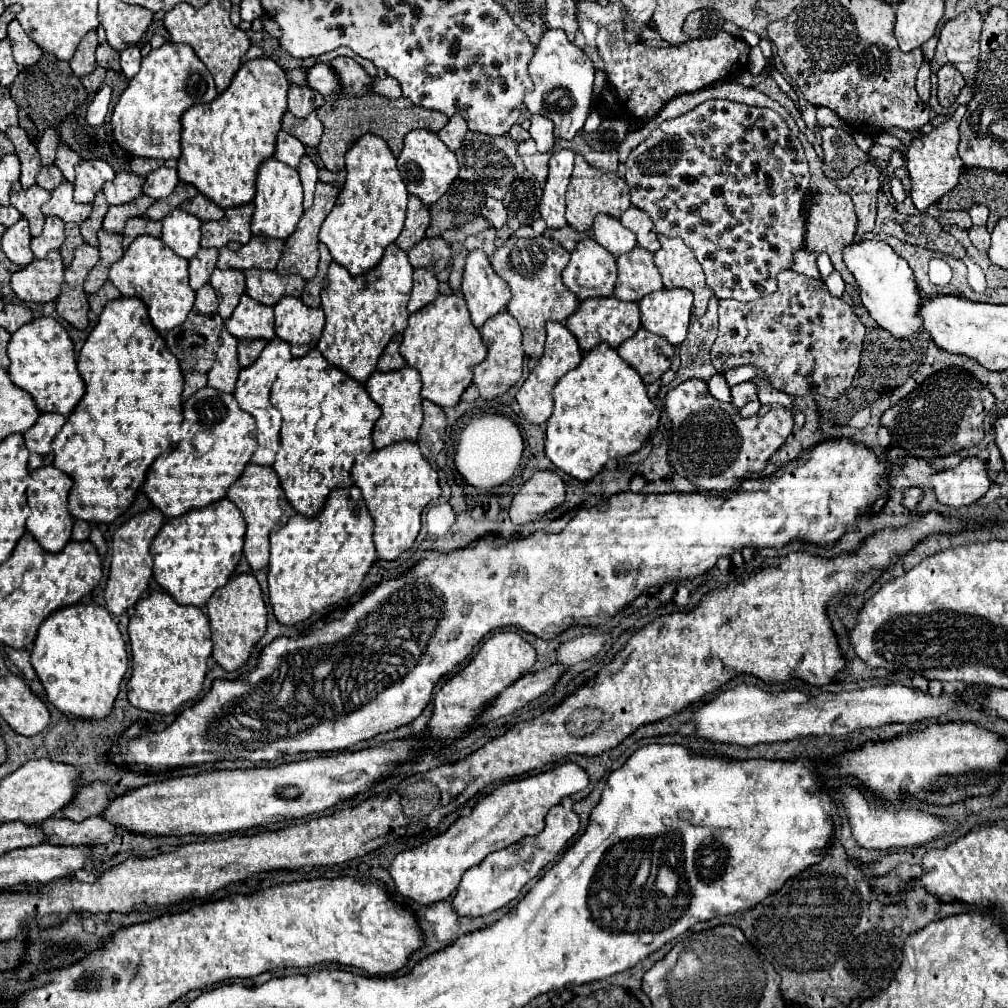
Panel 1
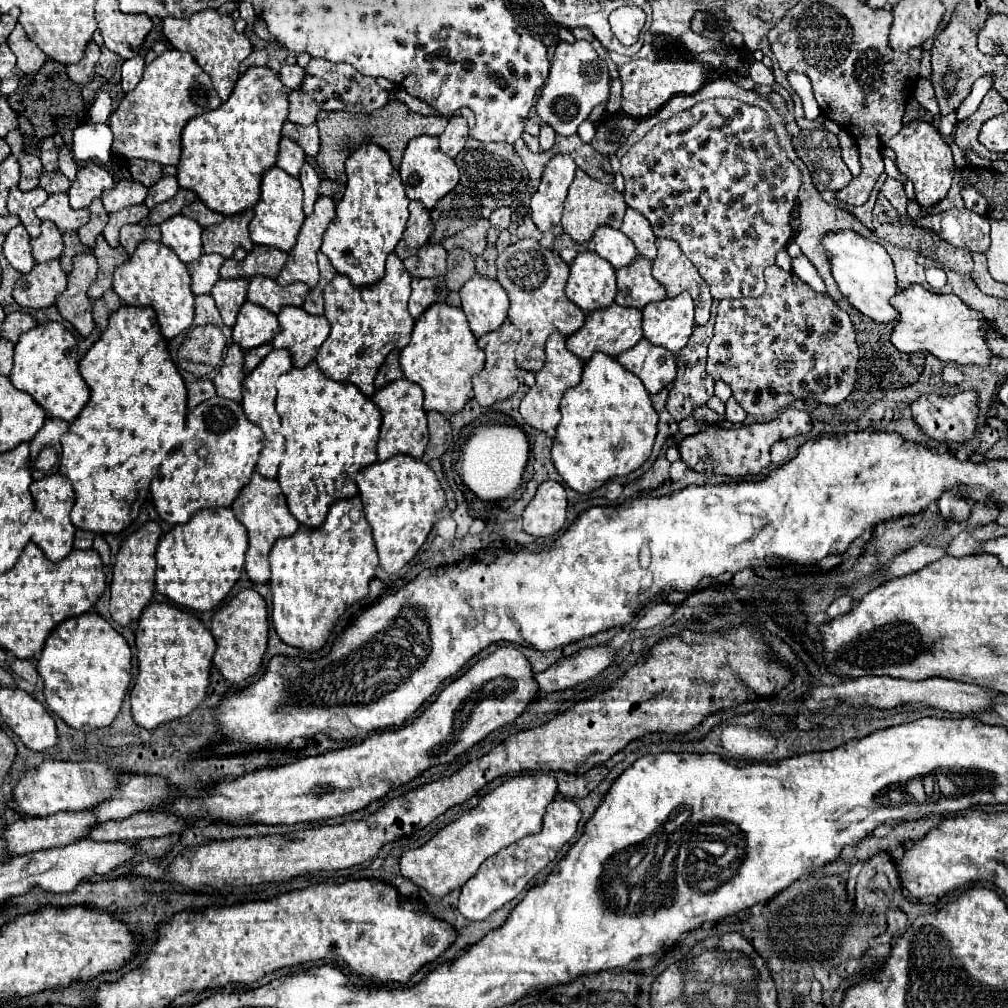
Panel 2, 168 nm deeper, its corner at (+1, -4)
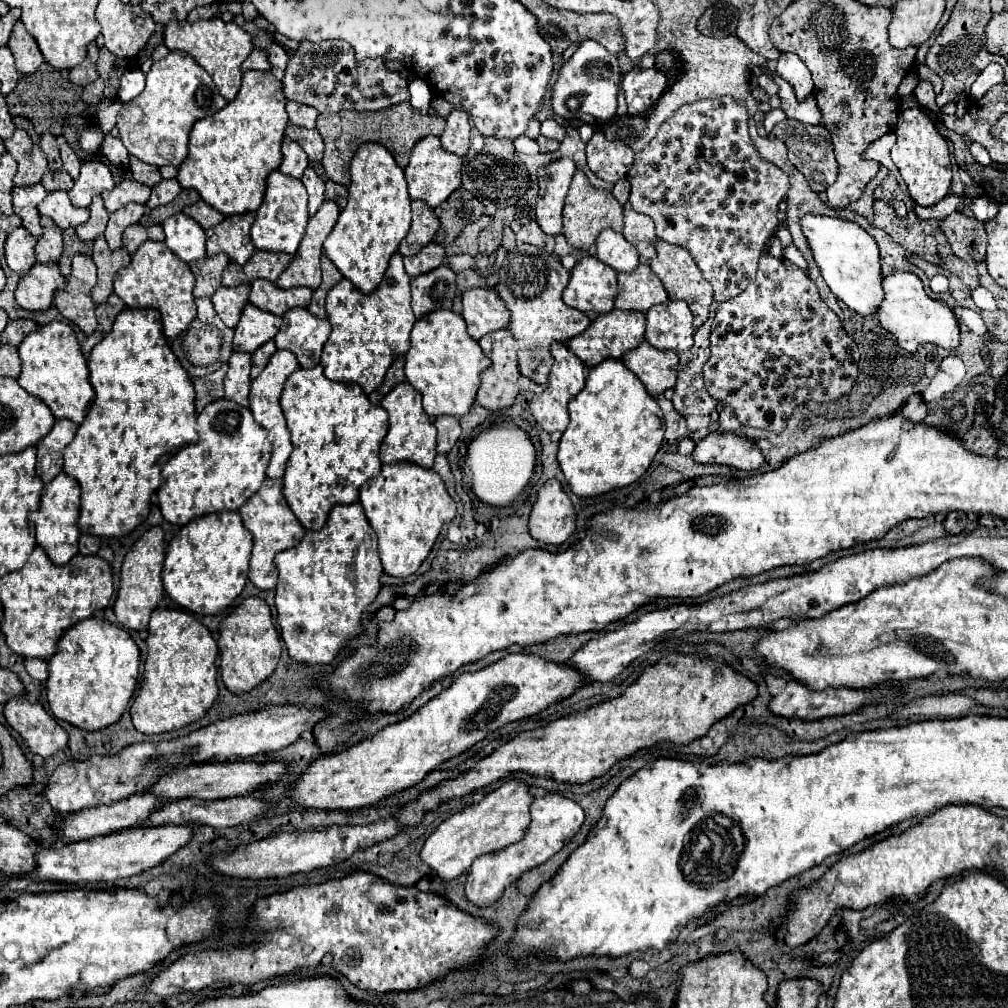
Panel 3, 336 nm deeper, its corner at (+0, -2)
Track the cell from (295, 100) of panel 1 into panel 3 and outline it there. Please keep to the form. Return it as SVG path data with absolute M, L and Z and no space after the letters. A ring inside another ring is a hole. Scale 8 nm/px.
M288 101L286 111L288 111L288 117L290 117L292 125L306 127L306 129L314 129L316 127L318 111L314 107L308 107L308 105L302 105L302 103L296 103L296 101Z

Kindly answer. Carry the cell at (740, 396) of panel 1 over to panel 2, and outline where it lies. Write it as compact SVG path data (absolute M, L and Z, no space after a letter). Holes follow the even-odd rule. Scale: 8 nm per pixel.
M731 397L729 401L727 401L727 411L725 411L725 419L727 421L731 421L731 423L743 423L745 421L745 417L747 417L747 413L745 413L745 409Z

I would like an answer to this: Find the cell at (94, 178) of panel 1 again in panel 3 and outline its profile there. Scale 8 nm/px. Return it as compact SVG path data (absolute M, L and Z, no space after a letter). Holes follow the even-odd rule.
M86 161L82 163L80 177L74 181L74 187L68 191L74 207L88 207L94 195L114 189L114 179L106 163Z

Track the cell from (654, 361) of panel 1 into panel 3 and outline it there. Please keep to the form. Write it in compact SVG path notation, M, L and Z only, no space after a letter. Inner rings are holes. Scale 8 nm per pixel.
M644 341L634 351L624 353L622 363L644 383L652 397L676 385L678 355L674 351L658 351Z

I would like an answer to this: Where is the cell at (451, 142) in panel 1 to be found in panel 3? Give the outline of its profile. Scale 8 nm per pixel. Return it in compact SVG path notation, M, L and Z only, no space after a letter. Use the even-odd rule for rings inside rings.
M452 109L446 117L446 129L440 137L442 147L446 147L448 153L466 155L468 153L468 139L470 139L470 123L468 115L462 109Z

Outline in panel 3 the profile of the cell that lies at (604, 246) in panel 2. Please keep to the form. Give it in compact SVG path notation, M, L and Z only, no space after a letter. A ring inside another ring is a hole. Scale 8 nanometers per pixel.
M604 229L596 239L596 249L596 257L618 273L630 273L638 267L638 251L624 239L622 233Z

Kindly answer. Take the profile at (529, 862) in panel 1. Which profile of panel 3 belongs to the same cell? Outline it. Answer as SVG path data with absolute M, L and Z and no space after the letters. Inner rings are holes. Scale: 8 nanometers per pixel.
M546 793L542 797L536 797L534 803L530 805L530 817L532 817L532 821L524 833L522 841L474 859L468 879L466 879L468 901L472 901L474 905L480 905L480 907L492 905L494 901L498 901L506 887L516 883L522 877L522 873L542 865L552 855L556 855L580 831L580 827L584 823L582 807L576 801L562 797L560 793Z

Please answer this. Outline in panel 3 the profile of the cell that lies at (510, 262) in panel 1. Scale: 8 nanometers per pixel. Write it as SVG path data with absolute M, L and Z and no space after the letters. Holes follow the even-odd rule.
M520 243L514 251L508 253L506 263L500 269L500 281L496 285L500 299L512 313L510 331L520 343L518 369L524 377L532 379L542 387L546 387L548 383L548 373L554 361L550 355L552 341L566 343L572 337L584 333L590 325L586 313L576 311L562 301L562 291L568 285L568 279L570 273L562 267L560 259L554 253L548 253L534 245Z

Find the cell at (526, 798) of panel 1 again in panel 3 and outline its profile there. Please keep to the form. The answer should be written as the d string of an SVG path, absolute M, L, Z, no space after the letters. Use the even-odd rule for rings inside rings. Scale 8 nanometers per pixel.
M508 781L502 787L490 791L478 805L470 805L460 813L454 813L442 821L436 831L426 839L420 853L422 861L430 865L440 879L452 881L466 873L472 861L480 855L498 851L512 843L518 843L524 837L524 831L530 823L530 805L534 797L528 791L528 785L522 781Z

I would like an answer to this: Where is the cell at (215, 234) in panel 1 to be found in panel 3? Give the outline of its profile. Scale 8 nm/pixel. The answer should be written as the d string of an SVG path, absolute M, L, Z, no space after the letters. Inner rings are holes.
M254 213L230 215L222 223L206 229L208 255L226 253L234 263L244 265L256 251L250 239L250 227L254 223L254 217Z

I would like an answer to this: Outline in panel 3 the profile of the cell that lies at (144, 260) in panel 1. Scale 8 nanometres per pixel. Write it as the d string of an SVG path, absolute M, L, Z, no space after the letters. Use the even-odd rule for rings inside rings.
M144 241L140 249L134 253L128 267L122 267L114 277L114 293L130 307L130 309L158 309L162 313L164 335L174 339L182 335L190 323L196 319L194 309L194 275L186 263L182 263L166 243Z

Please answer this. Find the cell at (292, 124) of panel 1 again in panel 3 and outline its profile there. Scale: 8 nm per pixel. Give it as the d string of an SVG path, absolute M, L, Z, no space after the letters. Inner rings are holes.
M288 125L286 135L306 151L310 161L316 161L316 163L322 161L324 143L322 143L322 135L318 133L318 129L304 129L304 127L296 127L296 125Z

